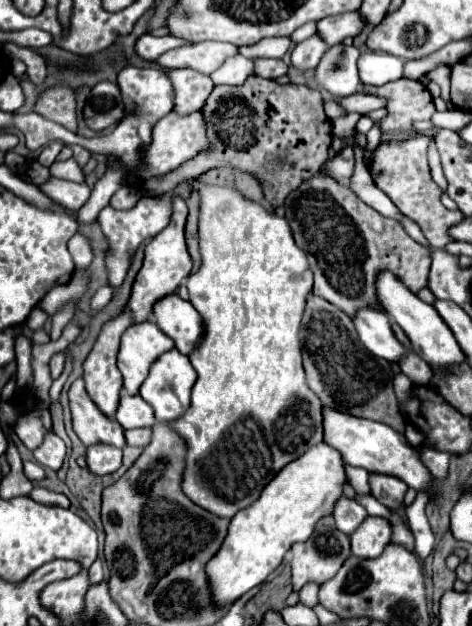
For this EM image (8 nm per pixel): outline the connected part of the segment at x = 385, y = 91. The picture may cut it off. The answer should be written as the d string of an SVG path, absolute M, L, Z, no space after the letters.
M400 78L392 84L374 88L364 86L366 94L378 94L388 98L388 116L382 122L382 132L386 130L414 130L412 122L416 120L430 120L436 112L432 94L428 88L418 80Z

